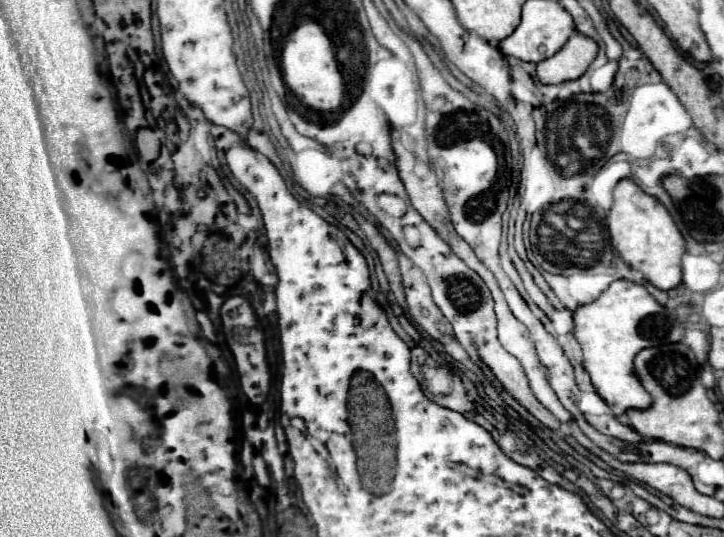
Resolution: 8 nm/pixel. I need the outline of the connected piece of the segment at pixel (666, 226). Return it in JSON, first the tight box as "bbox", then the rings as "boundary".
{"bbox":[607,179,685,289],"boundary":[[[621,179],[613,195],[615,203],[607,215],[607,227],[619,255],[633,269],[639,269],[657,289],[675,289],[681,283],[681,255],[685,253],[685,239],[669,211],[655,197],[643,193],[631,179]]]}

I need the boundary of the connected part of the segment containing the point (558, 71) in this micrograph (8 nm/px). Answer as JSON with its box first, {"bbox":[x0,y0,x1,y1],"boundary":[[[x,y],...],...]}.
{"bbox":[537,35,597,85],"boundary":[[[571,35],[569,41],[553,57],[537,63],[537,77],[545,85],[579,79],[597,55],[597,43],[585,35]]]}

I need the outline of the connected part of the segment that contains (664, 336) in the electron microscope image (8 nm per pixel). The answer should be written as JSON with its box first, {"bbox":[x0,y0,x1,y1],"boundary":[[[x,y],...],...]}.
{"bbox":[573,279,683,415],"boundary":[[[625,279],[613,281],[599,299],[577,307],[573,311],[573,321],[575,337],[583,349],[583,367],[589,371],[597,393],[613,409],[613,415],[621,415],[627,409],[649,407],[651,395],[633,375],[633,359],[645,347],[681,341],[683,327],[673,317],[669,321],[665,307],[661,307],[643,285]]]}

